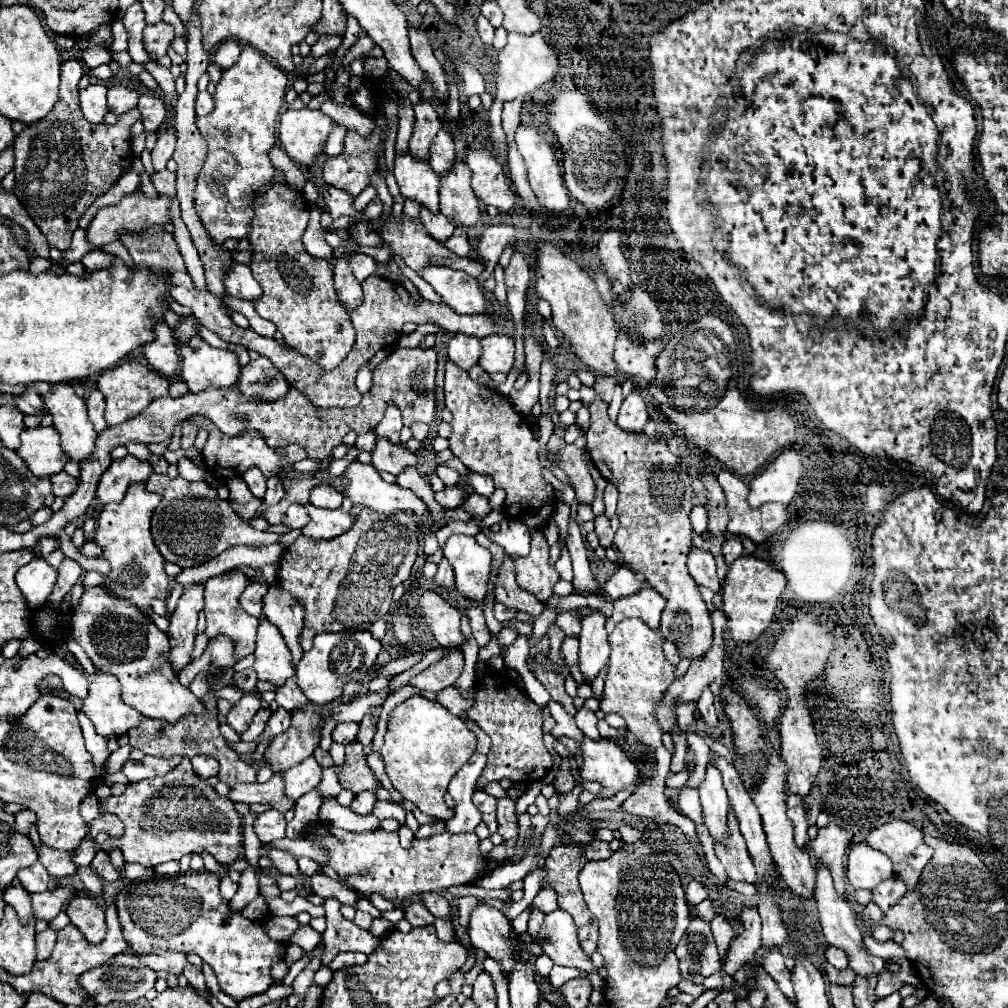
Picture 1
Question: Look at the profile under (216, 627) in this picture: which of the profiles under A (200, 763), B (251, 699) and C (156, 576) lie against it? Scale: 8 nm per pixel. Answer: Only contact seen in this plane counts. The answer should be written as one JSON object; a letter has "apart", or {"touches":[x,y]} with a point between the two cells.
{"A":"apart","B":"apart","C":"apart"}

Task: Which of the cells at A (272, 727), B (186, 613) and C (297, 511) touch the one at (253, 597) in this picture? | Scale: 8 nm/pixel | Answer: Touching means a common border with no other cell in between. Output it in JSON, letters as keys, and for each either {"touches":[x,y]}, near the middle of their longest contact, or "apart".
{"A":"apart","B":"apart","C":"apart"}

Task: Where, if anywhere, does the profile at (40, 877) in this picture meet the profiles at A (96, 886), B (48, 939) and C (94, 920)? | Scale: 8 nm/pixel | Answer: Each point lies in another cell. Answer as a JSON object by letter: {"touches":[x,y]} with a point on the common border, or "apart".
{"A":"apart","B":"apart","C":"apart"}

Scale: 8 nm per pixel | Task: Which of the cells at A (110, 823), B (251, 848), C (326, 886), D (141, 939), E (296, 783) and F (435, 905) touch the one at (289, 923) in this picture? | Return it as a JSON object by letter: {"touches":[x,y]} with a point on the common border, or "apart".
{"A":"apart","B":"apart","C":"apart","D":{"touches":[267,934]},"E":"apart","F":"apart"}

